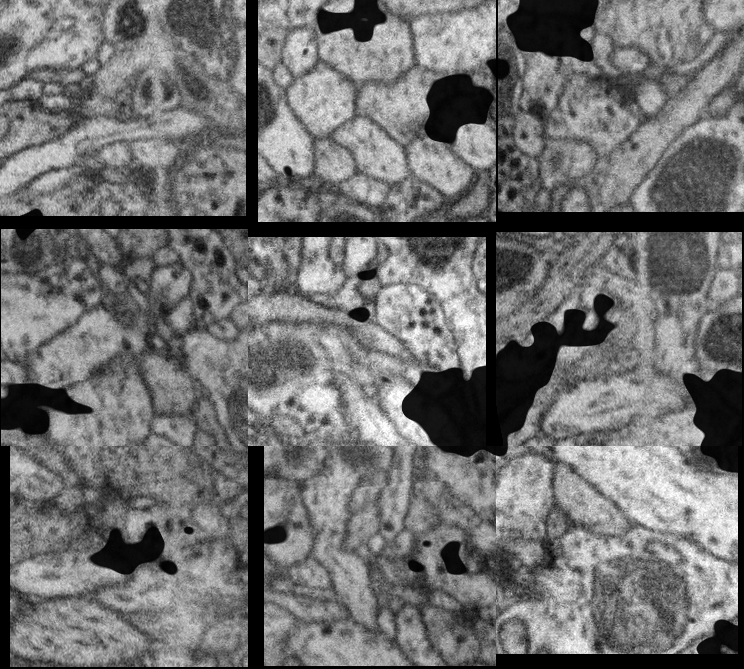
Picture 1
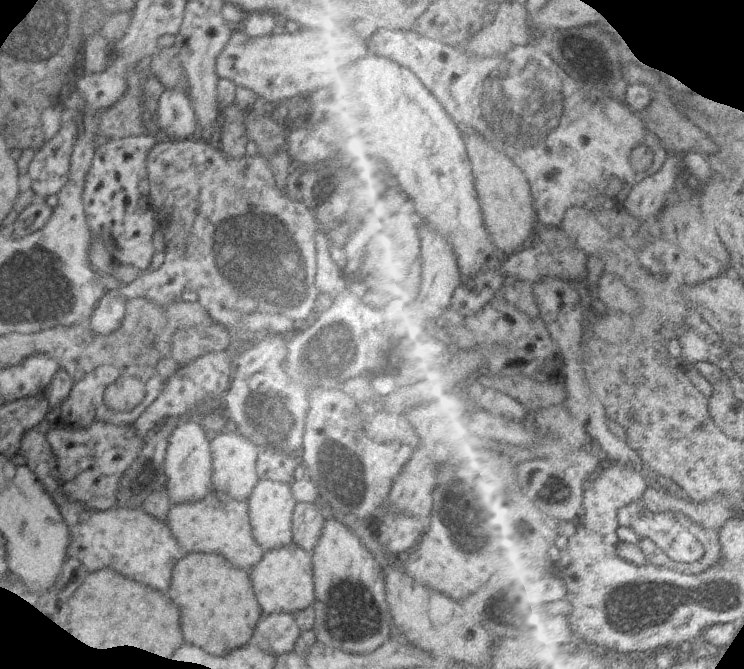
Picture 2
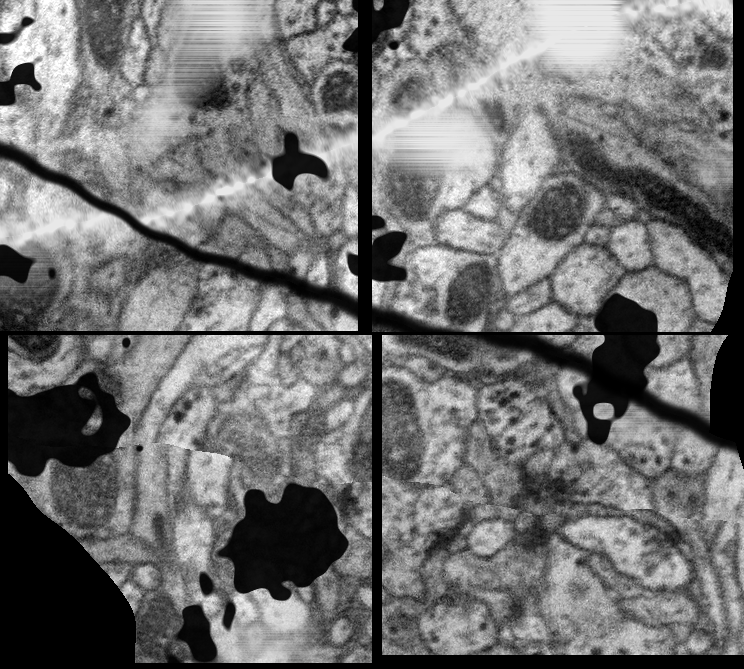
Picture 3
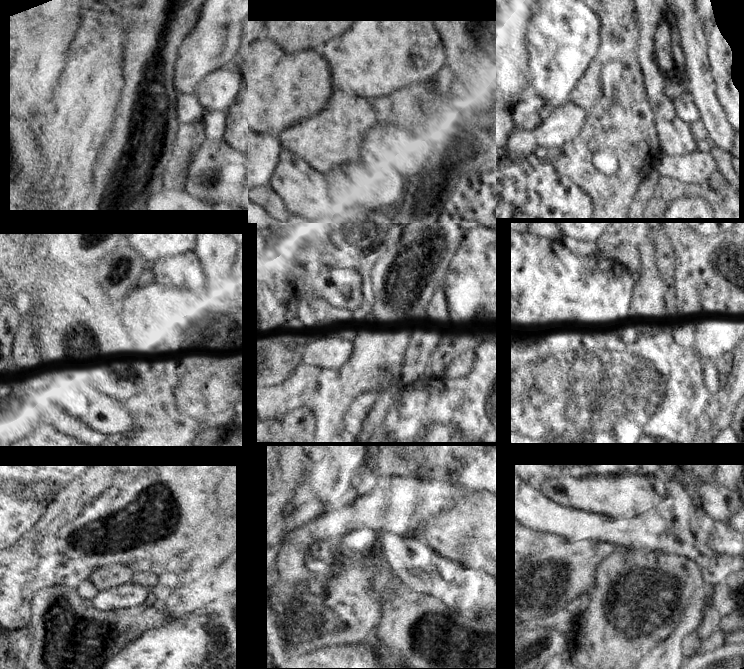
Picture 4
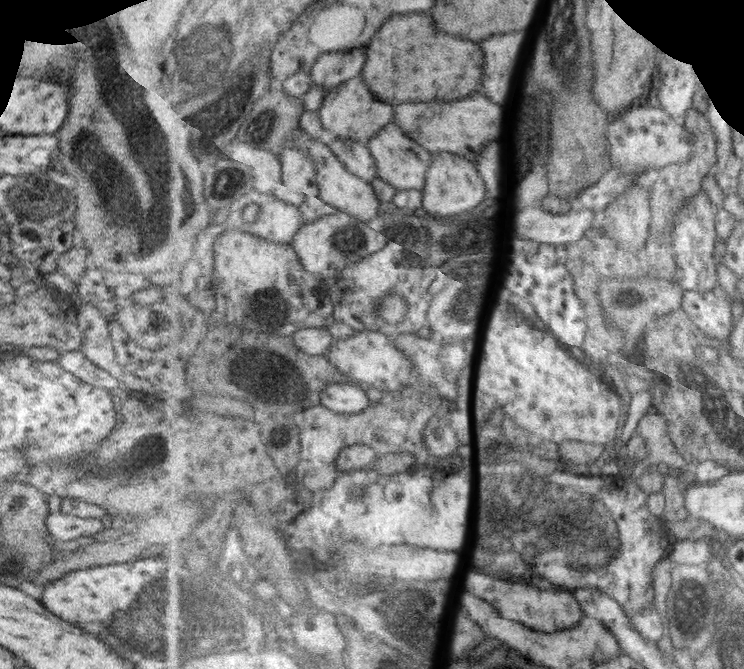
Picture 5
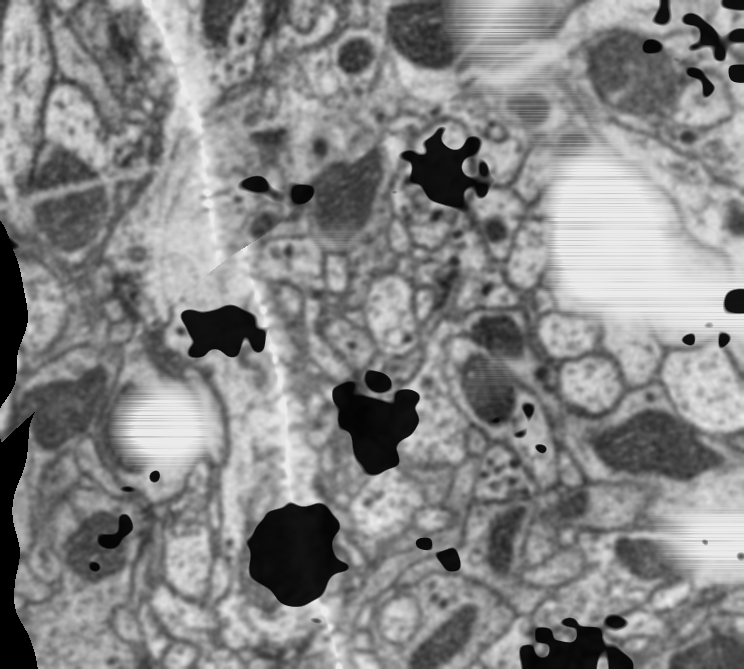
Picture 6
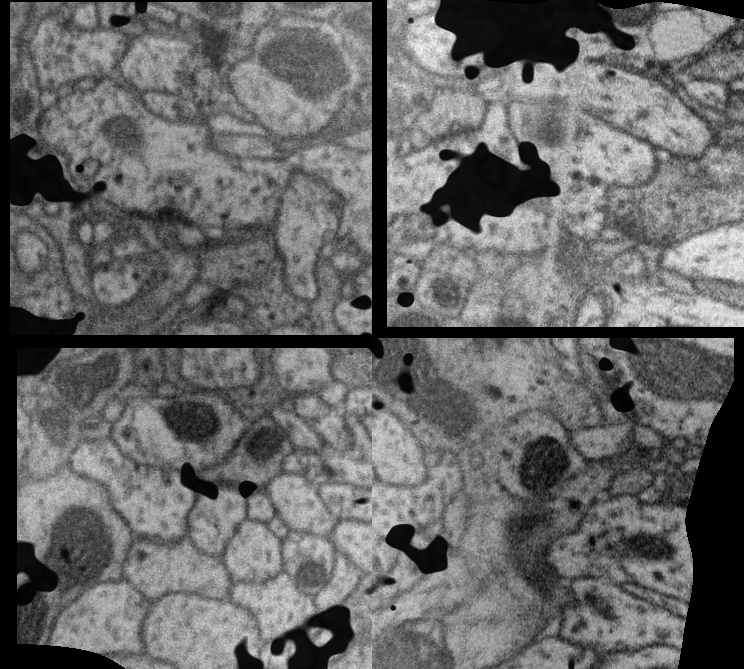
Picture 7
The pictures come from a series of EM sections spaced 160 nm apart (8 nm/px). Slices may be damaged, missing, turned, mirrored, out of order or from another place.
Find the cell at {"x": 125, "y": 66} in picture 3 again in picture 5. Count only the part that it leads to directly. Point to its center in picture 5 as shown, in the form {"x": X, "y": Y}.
{"x": 60, "y": 527}

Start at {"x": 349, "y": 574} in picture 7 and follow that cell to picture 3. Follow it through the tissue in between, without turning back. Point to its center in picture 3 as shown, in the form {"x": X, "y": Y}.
{"x": 457, "y": 230}

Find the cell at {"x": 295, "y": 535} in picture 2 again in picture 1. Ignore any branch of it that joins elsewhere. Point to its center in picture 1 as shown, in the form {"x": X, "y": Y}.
{"x": 335, "y": 164}

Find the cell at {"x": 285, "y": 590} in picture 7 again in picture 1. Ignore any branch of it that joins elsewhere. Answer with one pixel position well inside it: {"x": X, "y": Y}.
{"x": 326, "y": 99}

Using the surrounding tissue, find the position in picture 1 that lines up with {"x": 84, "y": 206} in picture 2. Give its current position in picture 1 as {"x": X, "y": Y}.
{"x": 447, "y": 305}

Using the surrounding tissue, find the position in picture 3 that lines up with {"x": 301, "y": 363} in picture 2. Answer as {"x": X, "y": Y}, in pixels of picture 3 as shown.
{"x": 447, "y": 339}

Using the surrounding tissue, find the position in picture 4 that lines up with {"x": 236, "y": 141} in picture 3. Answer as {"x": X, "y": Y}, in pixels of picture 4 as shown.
{"x": 192, "y": 474}

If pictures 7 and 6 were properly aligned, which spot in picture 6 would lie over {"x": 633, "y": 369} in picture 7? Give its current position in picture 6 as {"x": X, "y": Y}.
{"x": 240, "y": 4}

